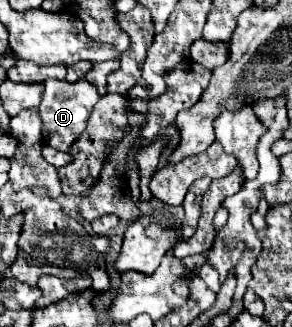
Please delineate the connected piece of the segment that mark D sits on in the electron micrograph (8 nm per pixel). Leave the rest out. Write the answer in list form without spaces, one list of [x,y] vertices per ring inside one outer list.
[[[60,79],[44,81],[44,93],[40,103],[44,143],[48,143],[58,151],[68,151],[72,141],[76,141],[76,137],[80,137],[80,133],[86,129],[86,121],[98,99],[100,99],[98,89],[90,85],[86,79],[78,79],[76,83],[60,81]]]

